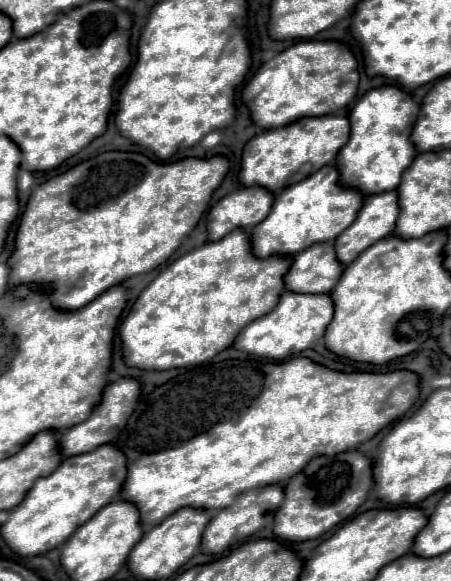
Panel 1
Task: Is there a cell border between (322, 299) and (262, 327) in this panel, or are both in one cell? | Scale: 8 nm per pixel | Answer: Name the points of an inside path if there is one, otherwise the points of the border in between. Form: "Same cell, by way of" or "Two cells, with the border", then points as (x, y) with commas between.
Same cell, by way of (310, 301), (288, 325)

